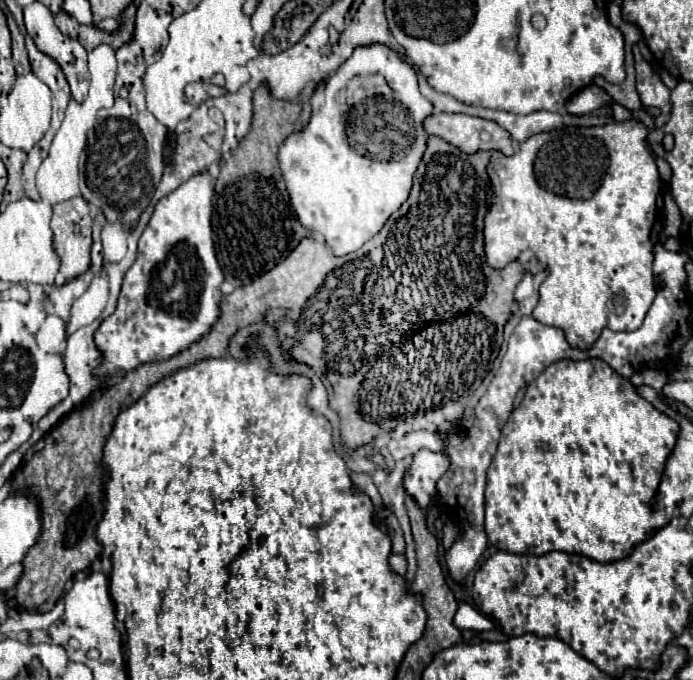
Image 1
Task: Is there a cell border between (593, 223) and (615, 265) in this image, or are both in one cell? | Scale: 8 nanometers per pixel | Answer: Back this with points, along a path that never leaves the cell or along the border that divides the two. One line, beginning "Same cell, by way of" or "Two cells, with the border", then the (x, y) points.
Same cell, by way of (602, 241)

